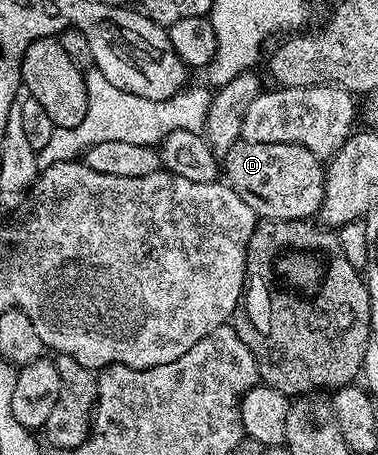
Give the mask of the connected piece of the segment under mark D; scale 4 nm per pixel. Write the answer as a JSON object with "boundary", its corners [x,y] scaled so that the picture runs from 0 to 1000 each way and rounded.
{"boundary":[[[632,308],[585,345],[585,380],[611,418],[675,466],[677,479],[709,486],[810,486],[831,479],[854,451],[860,429],[860,363],[847,347],[794,319],[767,321],[770,363],[759,363],[762,330],[746,319]]]}

